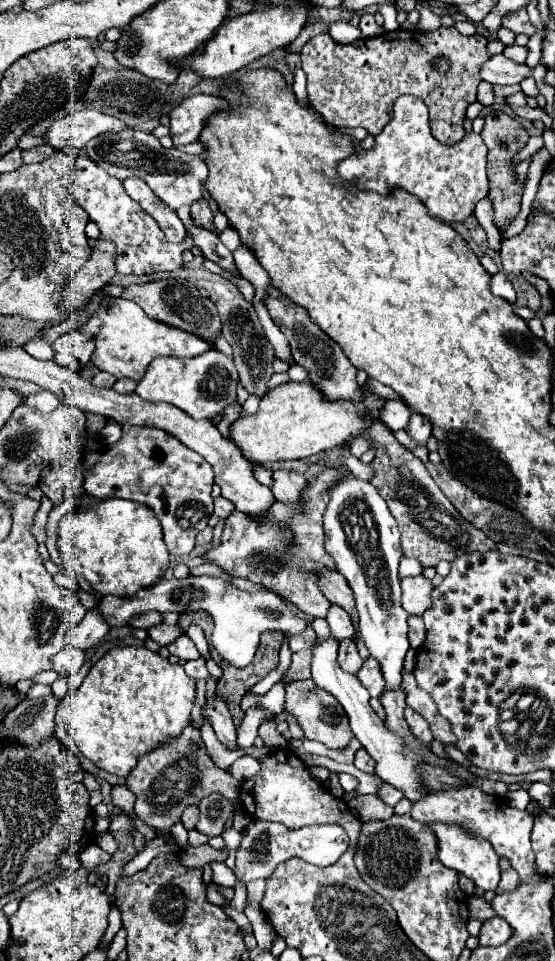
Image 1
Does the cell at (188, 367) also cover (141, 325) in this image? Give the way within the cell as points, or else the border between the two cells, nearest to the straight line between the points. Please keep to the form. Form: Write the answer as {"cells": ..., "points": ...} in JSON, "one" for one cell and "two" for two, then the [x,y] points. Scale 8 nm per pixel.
{"cells":"two","points":[[137,383],[142,380],[152,360],[156,358],[193,358],[208,352],[208,350],[215,349]]}

